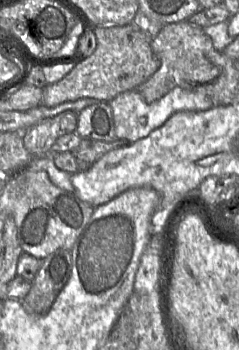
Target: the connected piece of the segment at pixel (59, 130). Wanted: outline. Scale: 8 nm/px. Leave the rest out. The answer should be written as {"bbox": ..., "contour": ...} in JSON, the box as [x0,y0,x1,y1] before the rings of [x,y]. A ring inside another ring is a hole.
{"bbox":[21,111,77,157],"contour":[[[65,111],[23,130],[21,135],[25,149],[33,157],[51,155],[51,147],[60,136],[76,131],[77,114]]]}

